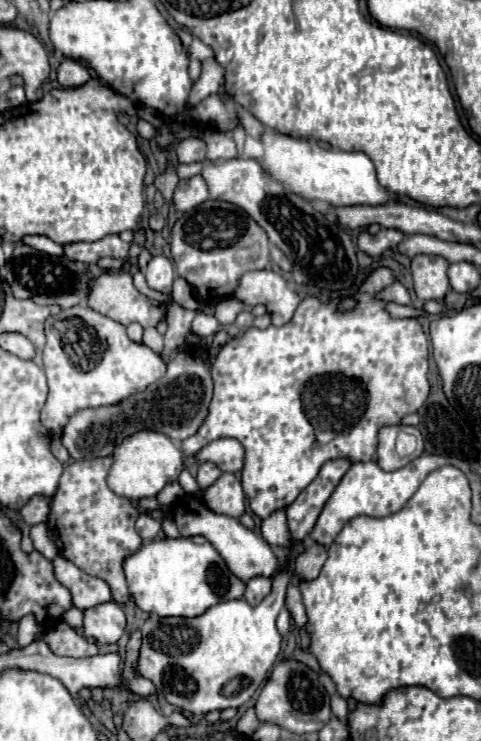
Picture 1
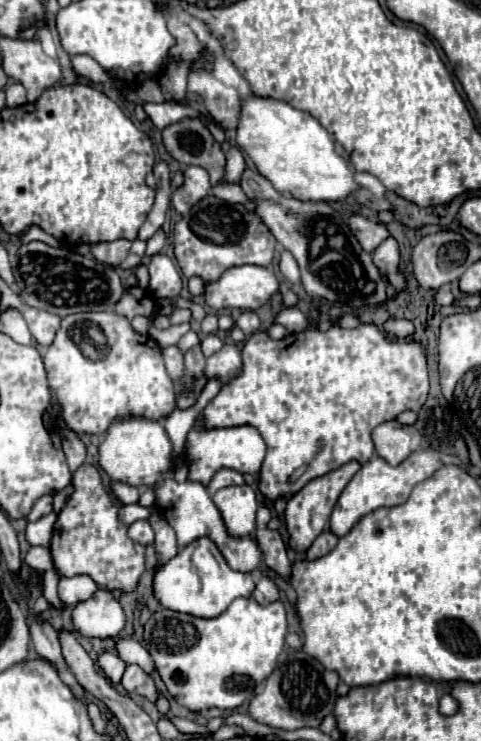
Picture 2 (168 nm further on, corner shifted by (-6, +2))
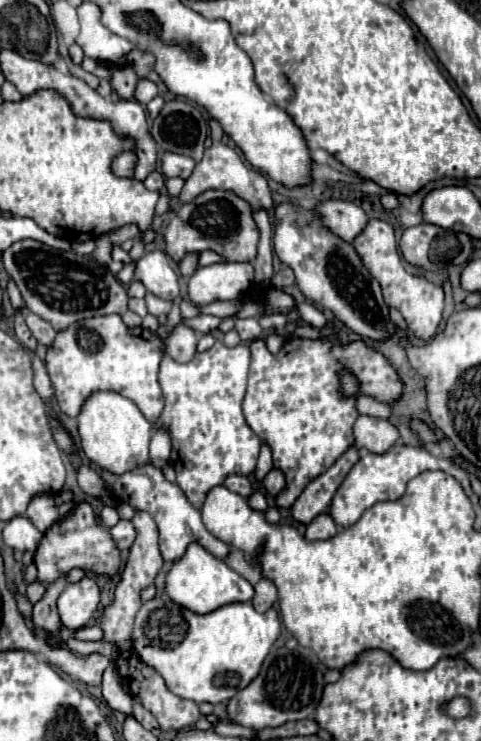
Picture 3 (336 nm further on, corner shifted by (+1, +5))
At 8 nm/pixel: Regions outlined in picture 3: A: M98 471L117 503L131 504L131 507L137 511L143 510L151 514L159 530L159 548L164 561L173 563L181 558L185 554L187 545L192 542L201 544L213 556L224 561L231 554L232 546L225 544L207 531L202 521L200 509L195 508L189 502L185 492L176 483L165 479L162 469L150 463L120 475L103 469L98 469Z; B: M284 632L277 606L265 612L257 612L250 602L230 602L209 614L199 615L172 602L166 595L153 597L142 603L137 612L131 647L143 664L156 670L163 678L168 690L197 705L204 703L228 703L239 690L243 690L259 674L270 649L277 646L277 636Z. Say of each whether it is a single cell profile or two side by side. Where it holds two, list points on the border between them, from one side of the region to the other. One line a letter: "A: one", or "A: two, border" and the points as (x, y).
A: one
B: one

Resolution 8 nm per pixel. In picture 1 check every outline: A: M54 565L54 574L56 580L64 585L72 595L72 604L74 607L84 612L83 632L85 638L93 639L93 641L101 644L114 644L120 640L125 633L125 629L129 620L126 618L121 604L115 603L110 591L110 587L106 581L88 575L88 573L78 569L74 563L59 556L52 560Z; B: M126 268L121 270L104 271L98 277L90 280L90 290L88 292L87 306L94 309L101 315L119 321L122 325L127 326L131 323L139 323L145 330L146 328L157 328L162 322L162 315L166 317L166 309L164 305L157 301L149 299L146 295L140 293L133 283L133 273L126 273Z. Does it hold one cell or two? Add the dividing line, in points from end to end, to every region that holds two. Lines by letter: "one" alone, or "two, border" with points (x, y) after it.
A: two, border (112, 601), (108, 600), (96, 604), (83, 611)
B: one

